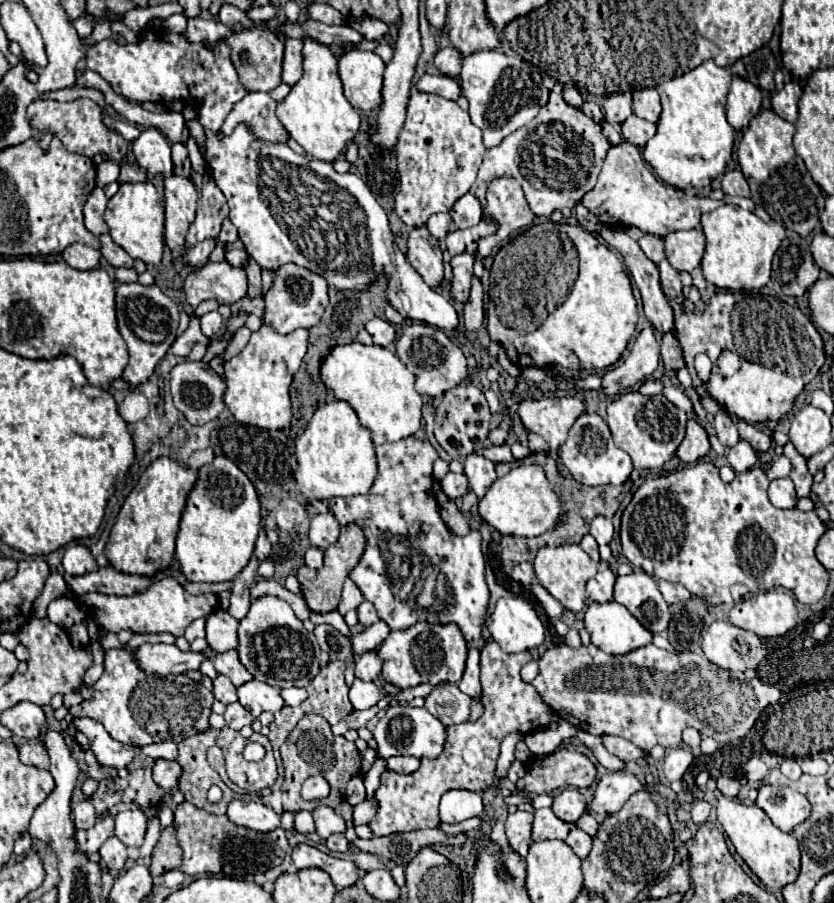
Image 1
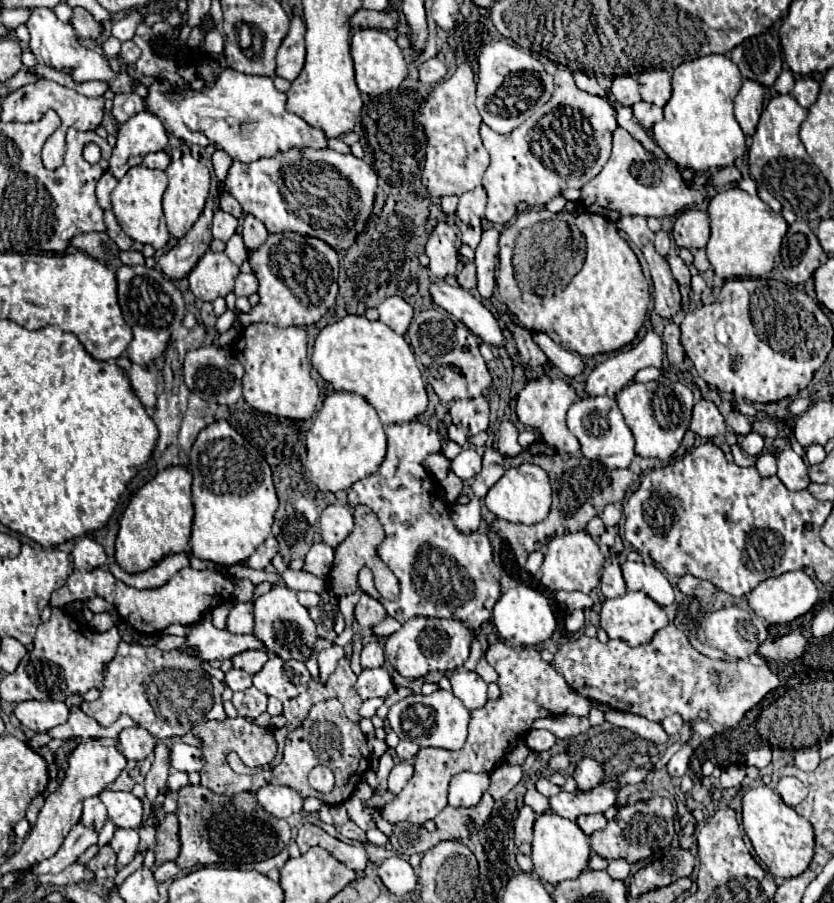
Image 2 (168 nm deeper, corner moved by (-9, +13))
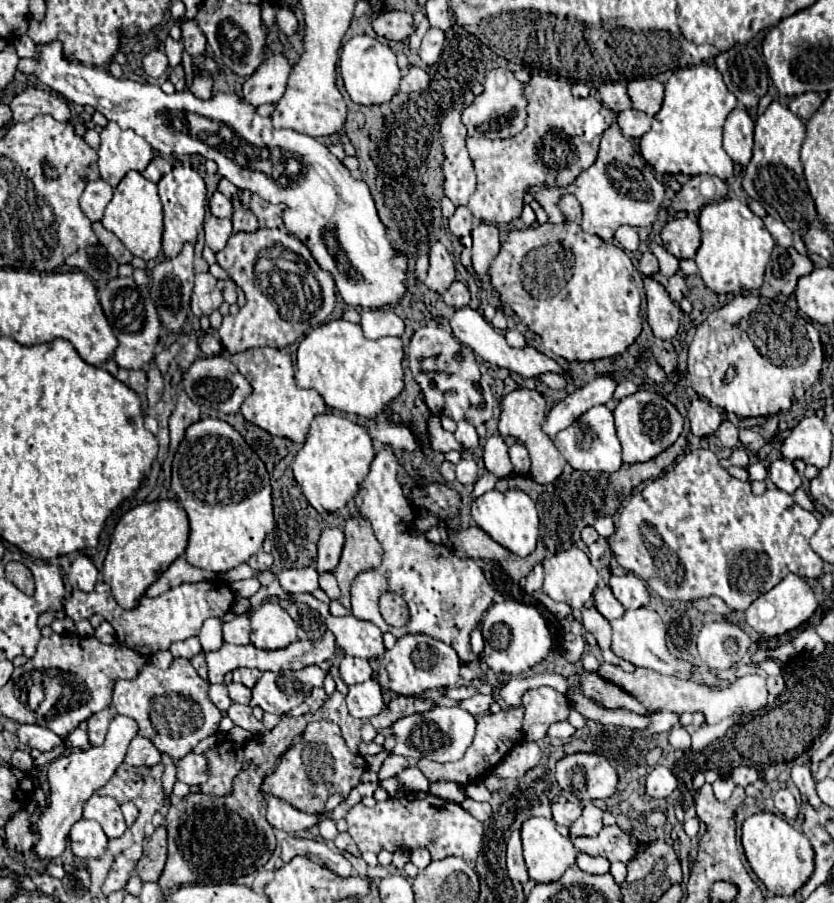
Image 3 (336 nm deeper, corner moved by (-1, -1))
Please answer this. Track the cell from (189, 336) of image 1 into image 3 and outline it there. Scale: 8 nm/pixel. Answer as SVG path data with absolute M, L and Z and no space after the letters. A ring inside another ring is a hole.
M260 228L254 234L232 234L216 256L218 264L246 294L246 306L236 316L226 316L220 326L222 346L230 354L258 346L284 348L286 336L288 342L294 342L296 336L324 324L334 310L334 278L314 262L306 244L286 230Z

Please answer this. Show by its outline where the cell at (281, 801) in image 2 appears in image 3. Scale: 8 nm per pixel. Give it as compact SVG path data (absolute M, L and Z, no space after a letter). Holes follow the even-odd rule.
M266 796L266 820L270 826L278 828L278 830L286 830L286 832L298 832L298 830L306 830L314 824L318 824L318 816L314 814L306 814L296 810L294 806L290 806L288 802L282 802L280 798L274 796Z

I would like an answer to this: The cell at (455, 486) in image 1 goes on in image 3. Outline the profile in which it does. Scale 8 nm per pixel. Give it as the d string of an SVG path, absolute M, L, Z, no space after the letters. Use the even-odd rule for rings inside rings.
M462 458L456 464L456 480L460 484L474 484L476 478L478 478L478 466L476 466L476 462Z

